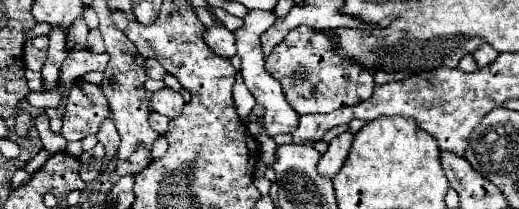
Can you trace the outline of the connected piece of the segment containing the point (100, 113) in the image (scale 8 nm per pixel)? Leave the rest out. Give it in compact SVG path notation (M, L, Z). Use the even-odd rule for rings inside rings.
M77 81L69 93L61 135L67 141L81 141L91 133L97 133L107 115L109 109L103 89L87 81Z

